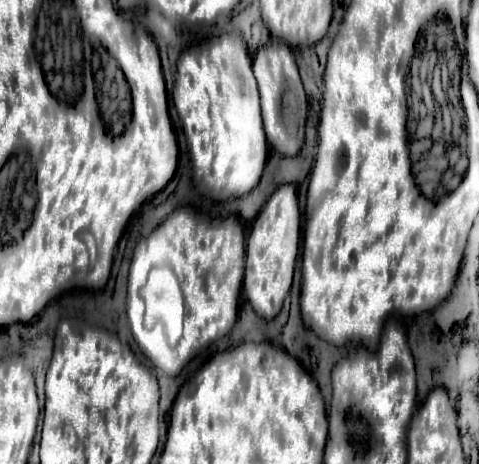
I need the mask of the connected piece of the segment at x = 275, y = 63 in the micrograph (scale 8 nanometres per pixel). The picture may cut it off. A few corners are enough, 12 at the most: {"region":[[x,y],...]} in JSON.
{"region":[[285,43],[261,47],[253,73],[267,143],[305,141],[307,95]]}

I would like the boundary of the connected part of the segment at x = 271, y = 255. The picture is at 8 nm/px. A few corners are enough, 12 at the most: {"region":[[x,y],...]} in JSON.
{"region":[[281,185],[251,225],[243,293],[273,319],[289,295],[301,221]]}

